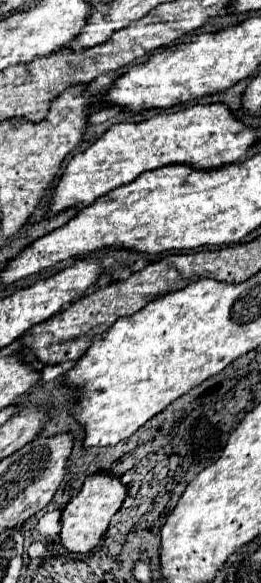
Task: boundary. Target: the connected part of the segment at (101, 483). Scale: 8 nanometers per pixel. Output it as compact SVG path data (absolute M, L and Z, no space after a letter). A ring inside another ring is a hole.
M94 473L86 477L80 493L62 511L62 531L60 531L62 545L72 553L92 551L106 533L116 511L122 507L124 497L126 497L126 487L118 477L108 473Z

